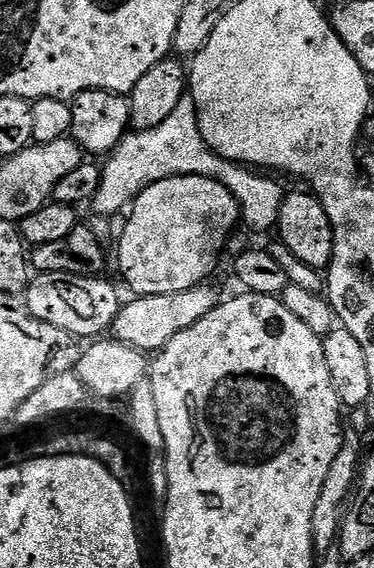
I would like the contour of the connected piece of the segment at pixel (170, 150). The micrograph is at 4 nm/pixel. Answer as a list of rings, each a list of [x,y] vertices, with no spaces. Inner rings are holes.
[[[190,93],[184,94],[174,113],[170,113],[170,117],[154,129],[125,134],[122,142],[103,162],[99,192],[93,197],[90,210],[96,215],[114,215],[122,208],[125,210],[149,185],[178,175],[204,176],[226,186],[239,202],[243,224],[256,233],[266,233],[279,224],[285,188],[262,176],[265,174],[221,159],[216,152],[211,151],[202,137],[197,123],[197,109]]]

